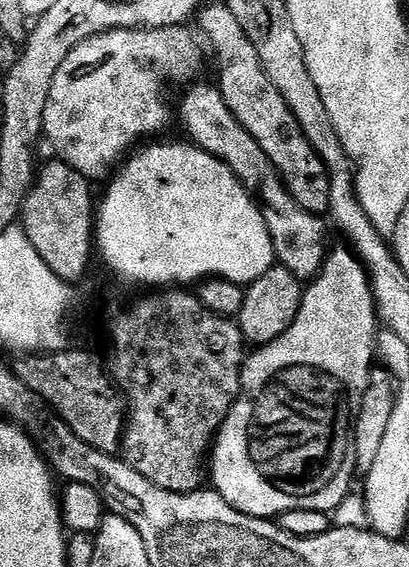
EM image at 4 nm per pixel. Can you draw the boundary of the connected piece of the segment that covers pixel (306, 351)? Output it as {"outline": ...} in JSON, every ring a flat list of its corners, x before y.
{"outline":[[342,248,332,249,328,253,327,261,323,265,323,271,303,291,303,304,297,314,297,320,293,320,291,327,277,340,273,340,267,346,260,346,254,351,255,355,248,357,243,364,243,383,239,386,239,399,233,404,233,408,227,413,218,435,213,443,213,449,209,454,209,478,213,481,213,489,222,496,233,508,237,508,243,514,254,518,268,520,278,519,285,512,293,512,297,508,309,508,310,510,326,510,334,512,342,501,352,493,351,481,357,478,355,468,355,418,361,408,361,396,365,396,365,384,369,384,369,376,376,361,376,337,381,330,381,323,375,309,375,297,371,291,371,280,367,277,367,269,355,255,354,250]]}

